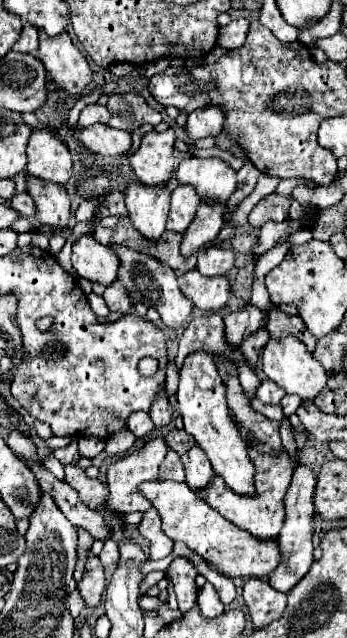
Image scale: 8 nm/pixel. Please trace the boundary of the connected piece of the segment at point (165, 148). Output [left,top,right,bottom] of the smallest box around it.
[129,128,175,186]

